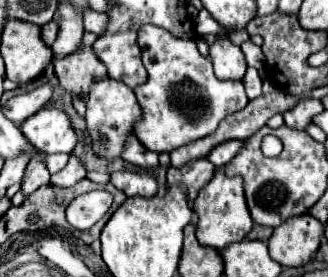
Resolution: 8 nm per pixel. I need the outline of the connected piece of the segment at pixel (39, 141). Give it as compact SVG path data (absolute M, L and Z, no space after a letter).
M45 107L21 125L27 141L43 153L71 153L77 145L77 135L71 119L57 107Z

